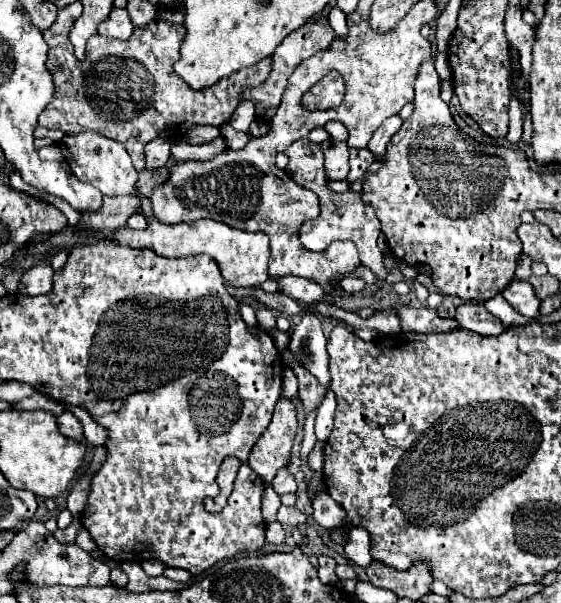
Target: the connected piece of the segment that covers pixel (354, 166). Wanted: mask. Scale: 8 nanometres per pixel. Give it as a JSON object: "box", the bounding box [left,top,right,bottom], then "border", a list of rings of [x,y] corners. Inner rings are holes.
{"box":[349,148,373,182],"border":[[[349,148],[349,160],[351,160],[351,172],[349,172],[349,180],[355,182],[369,164],[373,164],[373,154],[369,152],[369,148]]]}

